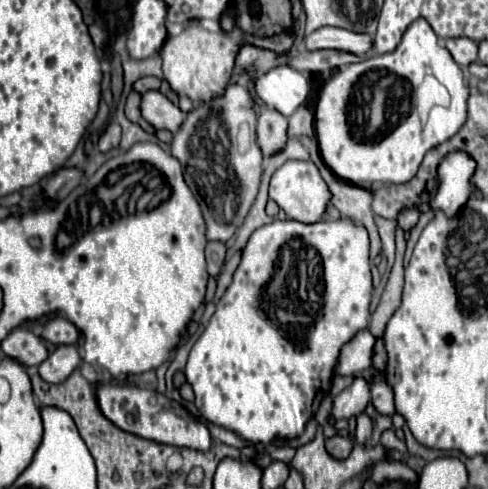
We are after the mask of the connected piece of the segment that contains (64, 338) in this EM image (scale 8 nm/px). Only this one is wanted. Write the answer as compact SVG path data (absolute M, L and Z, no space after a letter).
M53 318L51 322L47 322L47 326L43 330L43 338L51 344L57 344L57 346L59 344L77 344L79 330L67 318Z

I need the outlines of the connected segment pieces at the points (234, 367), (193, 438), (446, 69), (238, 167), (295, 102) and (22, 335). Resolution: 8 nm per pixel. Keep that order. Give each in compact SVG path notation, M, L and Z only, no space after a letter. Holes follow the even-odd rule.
M287 218L257 228L243 250L231 286L187 360L185 376L193 386L195 406L201 416L251 444L269 444L277 436L299 436L331 388L335 358L343 342L349 342L369 324L371 290L369 236L365 226L349 218L313 224Z
M97 384L95 398L97 398L101 414L125 432L131 432L131 434L137 434L161 444L185 446L185 448L195 448L195 450L209 450L211 446L211 436L207 432L207 426L199 418L189 414L183 404L173 402L155 390L137 388L137 386Z
M419 18L405 30L399 46L393 52L371 56L357 64L341 66L325 82L325 86L319 94L317 106L315 106L315 132L317 132L321 158L333 170L335 176L339 176L341 180L347 180L351 184L357 184L357 186L365 186L371 182L393 182L393 184L409 182L415 176L417 168L421 166L423 156L431 148L443 144L445 140L455 136L455 132L463 126L463 122L467 118L467 96L469 96L469 88L467 88L461 68L451 58L449 50L439 44L439 38L431 30L429 22ZM427 74L431 74L432 77L423 81ZM434 106L449 106L445 118L429 118L429 126L421 126L421 122L423 124L427 122L428 114ZM383 126L387 126L385 128L387 134L383 138L375 138Z
M227 84L223 96L209 102L195 102L173 136L171 154L183 164L183 178L201 204L207 240L227 242L255 202L261 180L261 150L257 146L255 124L257 112L249 88Z
M279 66L255 80L255 94L283 116L291 116L295 108L309 98L309 84L301 72Z
M15 328L1 344L3 354L19 360L25 366L39 366L47 358L45 340L27 328Z

